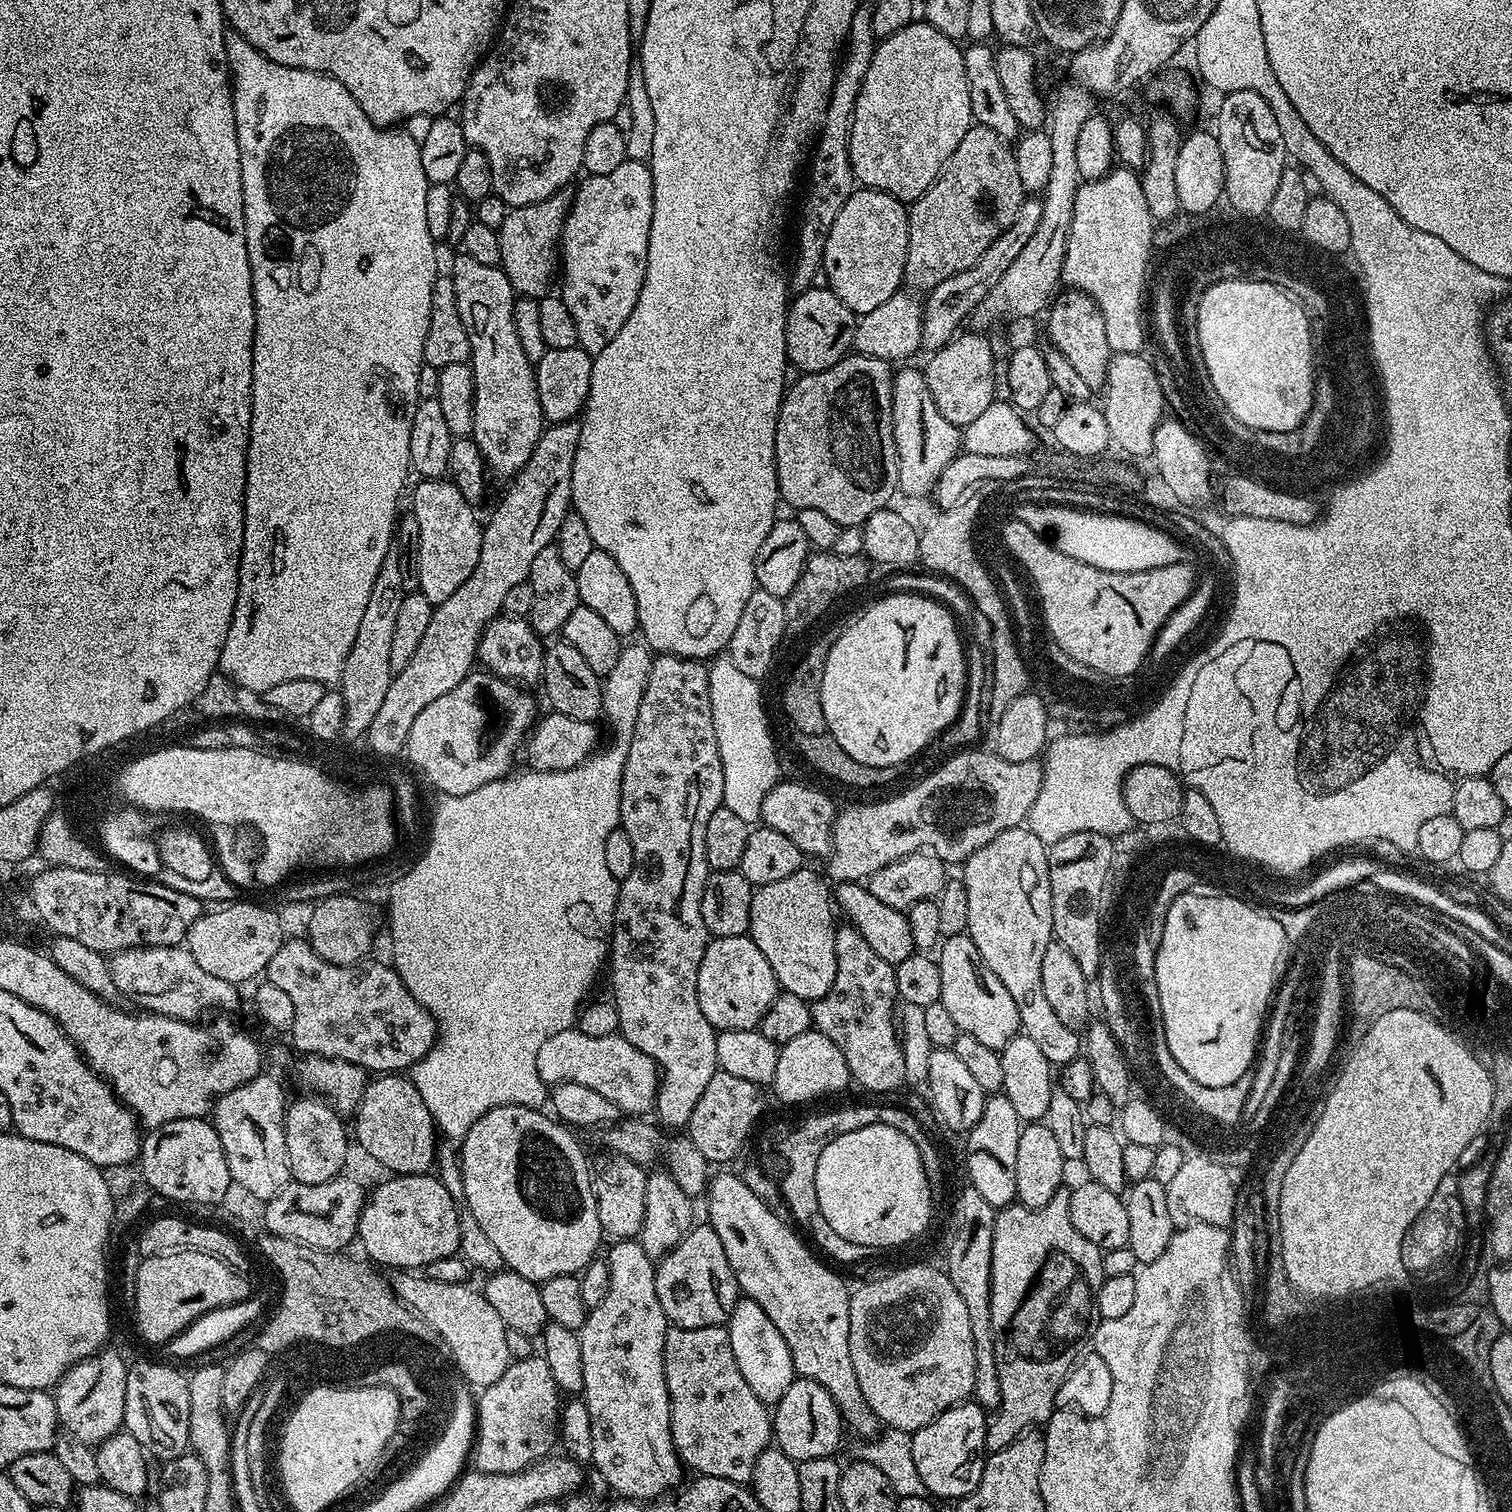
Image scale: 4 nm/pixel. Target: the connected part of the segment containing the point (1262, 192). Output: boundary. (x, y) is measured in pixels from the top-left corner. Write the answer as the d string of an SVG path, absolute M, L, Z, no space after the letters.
M1238 90L1229 92L1223 97L1220 113L1216 116L1214 135L1218 146L1222 146L1222 162L1224 163L1224 196L1232 203L1236 212L1244 216L1263 217L1270 206L1270 198L1274 198L1274 190L1278 190L1278 182L1282 182L1282 174L1288 160L1288 151L1282 142L1282 130L1278 130L1278 118L1274 118L1274 110L1270 110L1270 102L1254 90Z

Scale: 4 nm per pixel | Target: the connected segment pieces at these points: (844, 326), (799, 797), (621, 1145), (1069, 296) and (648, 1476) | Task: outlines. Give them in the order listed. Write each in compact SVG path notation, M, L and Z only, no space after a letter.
M808 286L788 306L786 350L789 365L801 373L821 372L849 355L857 317L827 286Z
M781 779L762 798L762 814L760 820L763 827L778 830L778 834L786 834L794 846L803 852L805 857L827 857L832 850L832 823L836 820L838 808L820 788L811 788L808 784L799 784L796 780Z
M624 1118L611 1126L605 1127L603 1129L603 1147L607 1151L617 1152L626 1158L630 1158L630 1162L638 1162L645 1166L651 1166L661 1156L664 1159L663 1167L672 1175L674 1182L678 1182L678 1186L682 1186L682 1190L686 1190L688 1196L699 1198L703 1192L705 1195L710 1184L710 1165L702 1154L702 1150L698 1150L698 1146L694 1146L694 1142L684 1134L672 1136L667 1140L666 1137L660 1136L659 1130L661 1131L661 1129L655 1123L653 1123L654 1125L647 1124L644 1120L647 1119Z
M1064 290L1055 297L1054 303L1047 309L1048 344L1074 366L1076 373L1085 380L1086 386L1094 390L1103 389L1106 382L1106 370L1114 355L1110 342L1106 342L1106 322L1102 310L1092 296L1083 292Z
M639 1239L617 1240L611 1245L613 1248L606 1255L608 1265L608 1289L598 1302L598 1306L589 1311L584 1319L584 1325L578 1329L580 1333L580 1345L582 1346L582 1374L584 1375L584 1391L582 1400L588 1406L590 1414L591 1433L593 1434L593 1456L591 1467L596 1467L600 1471L600 1476L616 1491L617 1497L626 1500L638 1500L641 1502L651 1502L659 1500L665 1495L667 1488L676 1490L681 1487L685 1479L685 1465L682 1463L676 1447L672 1441L672 1431L670 1430L670 1394L666 1390L666 1378L664 1377L664 1339L670 1327L668 1315L662 1310L662 1302L658 1302L658 1290L656 1289L656 1264L642 1250Z

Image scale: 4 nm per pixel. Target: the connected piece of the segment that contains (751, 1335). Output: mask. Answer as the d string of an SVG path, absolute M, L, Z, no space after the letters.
M747 1298L736 1301L736 1308L732 1311L732 1317L728 1319L726 1327L730 1334L730 1346L734 1350L734 1362L738 1362L742 1378L746 1378L750 1390L758 1394L762 1403L775 1406L794 1379L792 1355L786 1346L786 1338L778 1334L778 1326L770 1322L766 1310L762 1310L758 1302Z

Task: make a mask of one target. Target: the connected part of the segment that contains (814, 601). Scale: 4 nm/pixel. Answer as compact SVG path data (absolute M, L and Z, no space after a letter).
M816 550L809 555L804 572L800 575L800 581L794 586L794 590L790 590L788 596L783 597L784 613L786 614L786 622L784 623L784 631L789 637L796 636L803 630L807 624L812 624L839 596L844 596L847 592L852 592L855 588L860 588L868 580L868 568L870 564L863 555L847 556L846 554L838 554L835 550Z

